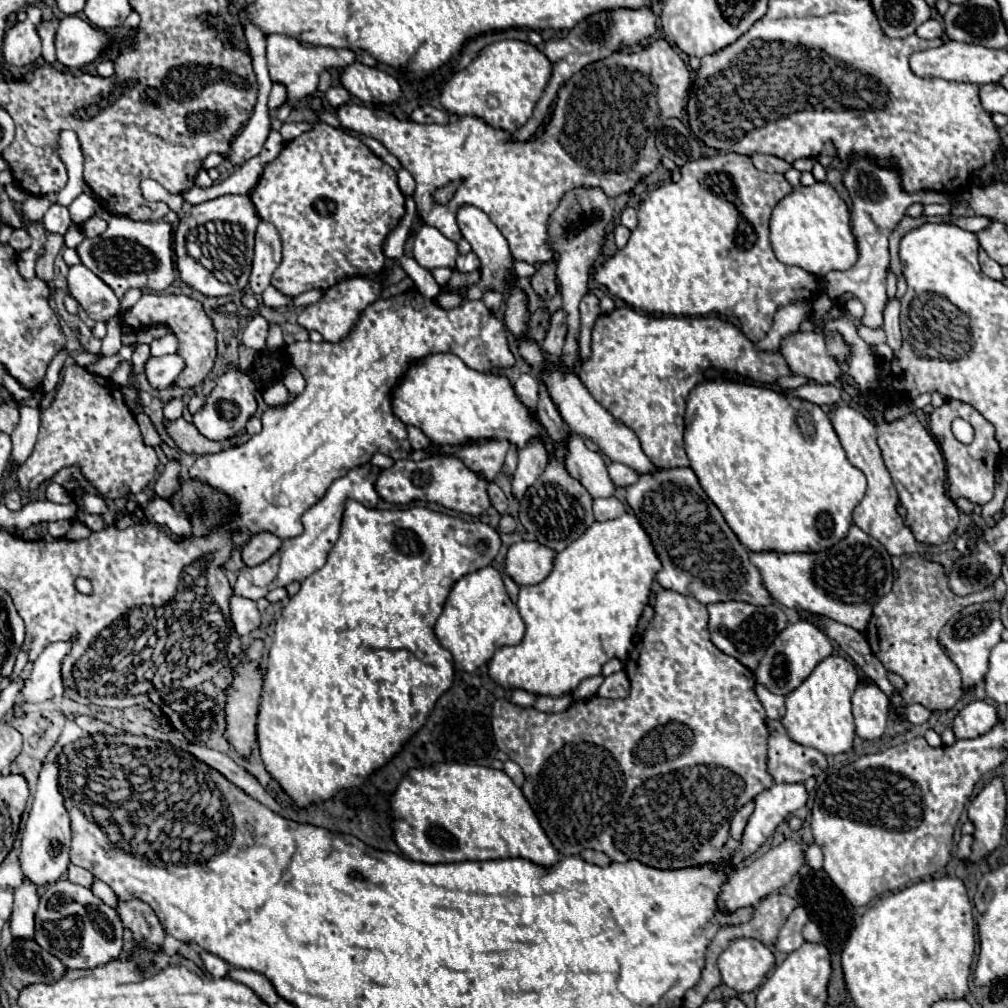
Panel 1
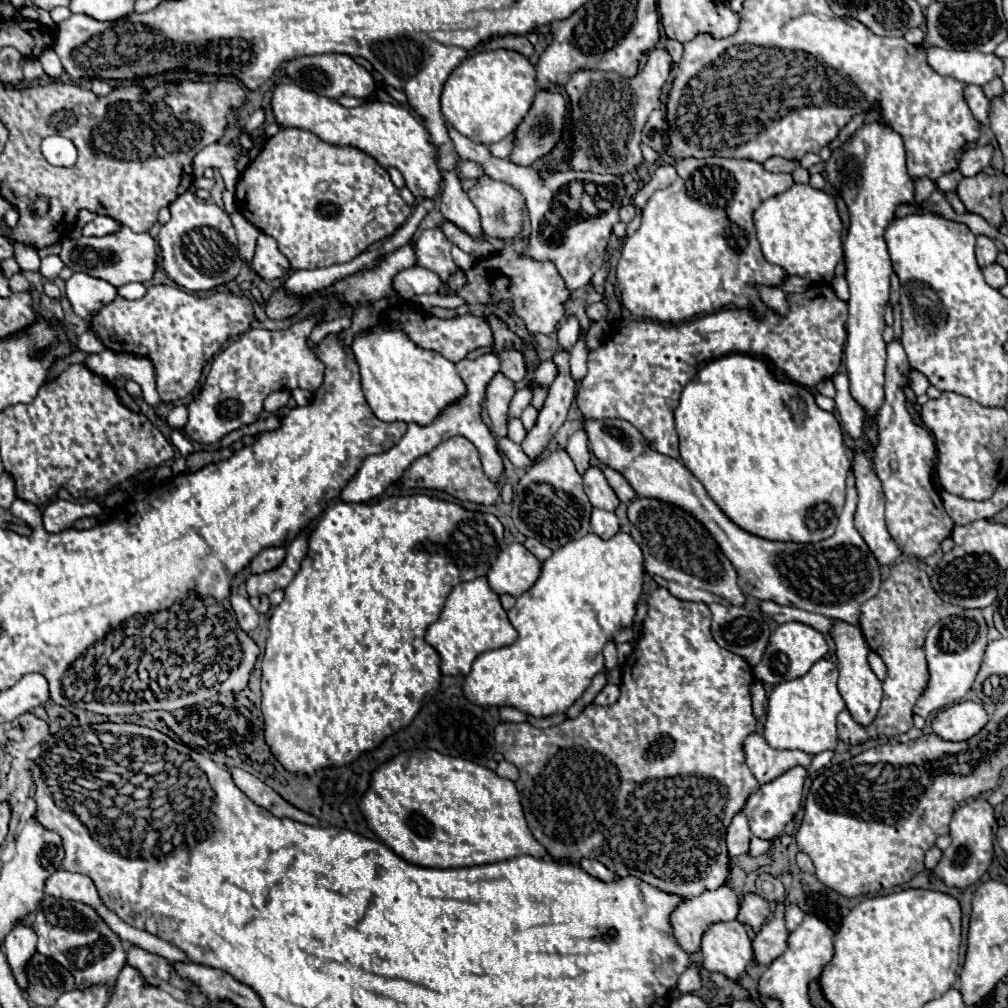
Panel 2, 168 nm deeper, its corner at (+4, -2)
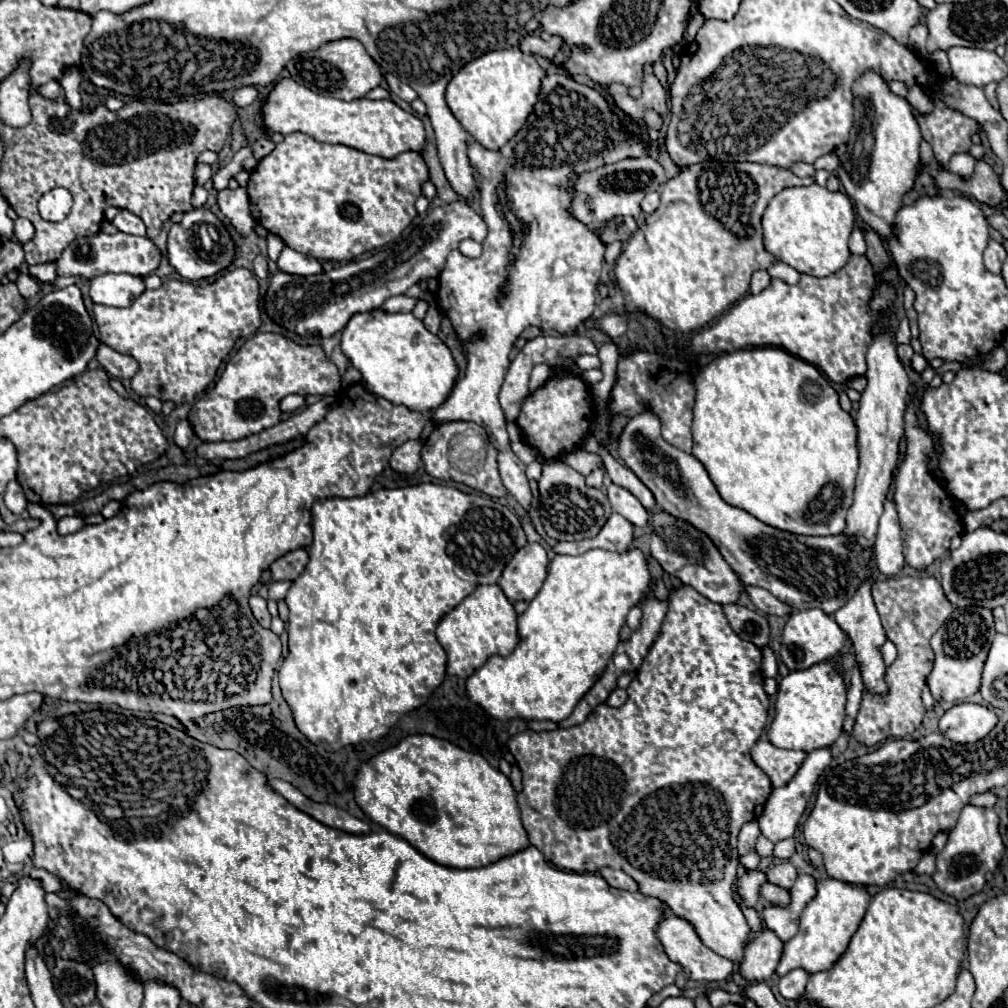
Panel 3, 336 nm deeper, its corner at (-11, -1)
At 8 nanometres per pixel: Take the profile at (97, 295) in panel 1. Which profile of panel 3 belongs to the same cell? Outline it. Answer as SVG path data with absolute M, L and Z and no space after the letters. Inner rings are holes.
M103 274L91 280L91 298L97 304L117 306L125 308L131 306L131 302L143 294L145 284L141 276L133 274Z

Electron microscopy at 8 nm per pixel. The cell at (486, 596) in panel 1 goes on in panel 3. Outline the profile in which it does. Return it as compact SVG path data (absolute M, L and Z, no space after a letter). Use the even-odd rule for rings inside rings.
M497 584L479 586L437 624L437 640L447 654L447 674L467 678L493 654L509 656L517 644L517 614Z

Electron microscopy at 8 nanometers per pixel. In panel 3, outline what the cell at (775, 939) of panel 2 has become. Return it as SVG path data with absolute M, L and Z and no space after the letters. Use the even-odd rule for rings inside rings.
M763 930L761 934L749 938L737 972L745 982L765 982L775 972L781 954L783 942L775 936L775 932Z

